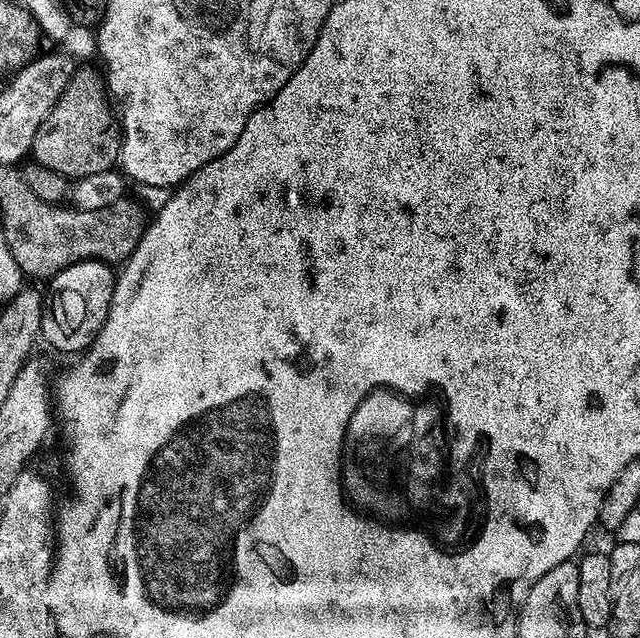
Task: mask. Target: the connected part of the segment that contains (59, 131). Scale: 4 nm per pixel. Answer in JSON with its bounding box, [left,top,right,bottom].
[31,70,121,181]

